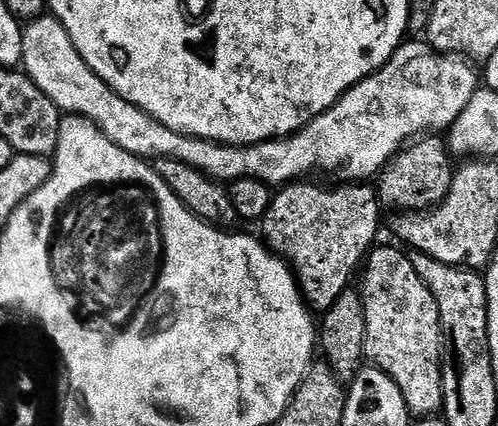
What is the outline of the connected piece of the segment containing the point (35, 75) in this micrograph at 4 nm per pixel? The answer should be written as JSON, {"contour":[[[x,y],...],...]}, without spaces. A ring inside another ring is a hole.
{"contour":[[[41,17],[27,22],[22,32],[22,62],[25,74],[43,91],[58,110],[71,115],[79,115],[92,121],[120,149],[132,153],[137,159],[153,161],[156,159],[175,159],[184,161],[184,165],[192,165],[198,171],[215,181],[233,181],[240,177],[252,177],[256,181],[264,181],[271,185],[285,185],[295,181],[314,177],[319,171],[322,175],[331,175],[331,180],[346,183],[370,181],[389,163],[390,158],[397,155],[403,147],[427,133],[445,132],[464,113],[464,105],[472,101],[472,97],[480,90],[480,75],[473,71],[465,58],[435,51],[429,42],[403,42],[401,47],[383,67],[372,73],[364,81],[348,89],[320,117],[316,117],[308,126],[300,128],[295,135],[285,139],[270,139],[267,143],[254,143],[250,147],[233,147],[227,143],[213,143],[200,137],[192,137],[184,133],[176,133],[168,129],[160,121],[156,121],[148,113],[144,113],[136,105],[124,101],[107,85],[95,71],[80,57],[76,45],[72,45],[72,37],[64,29],[59,19]]]}

